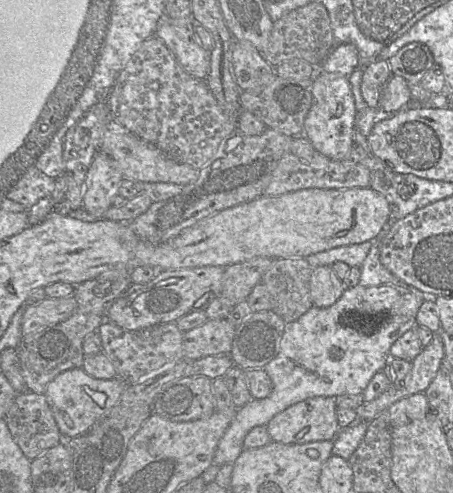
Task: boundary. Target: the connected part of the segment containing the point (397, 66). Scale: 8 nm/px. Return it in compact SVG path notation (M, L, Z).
M419 42L405 45L387 62L392 75L401 76L407 81L408 85L418 84L436 64L432 53Z

